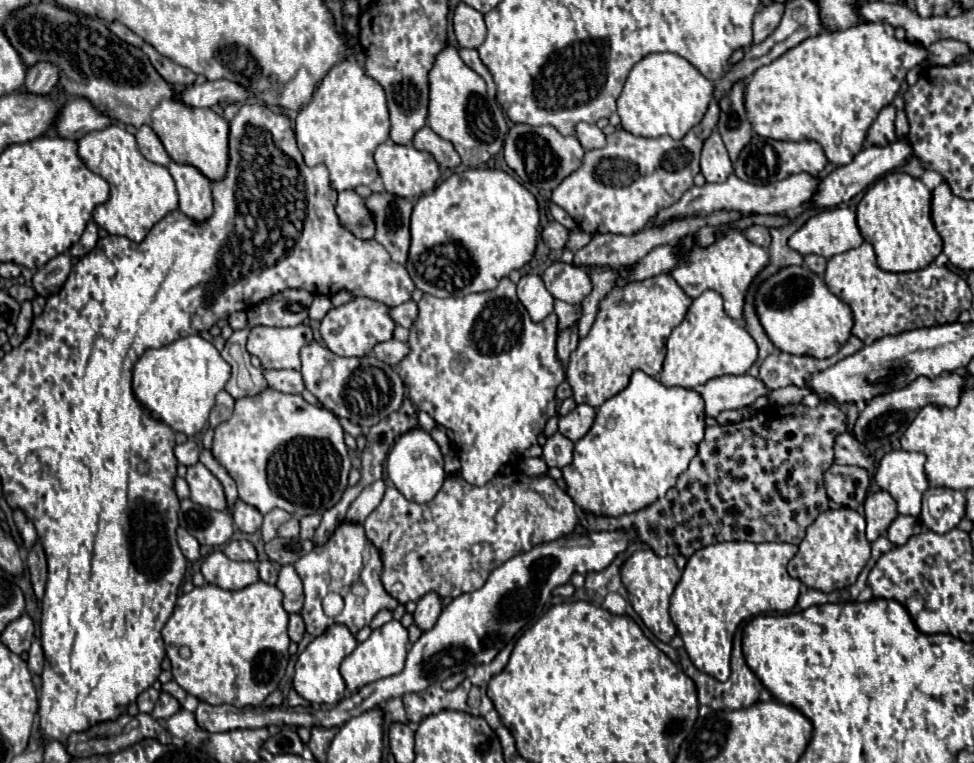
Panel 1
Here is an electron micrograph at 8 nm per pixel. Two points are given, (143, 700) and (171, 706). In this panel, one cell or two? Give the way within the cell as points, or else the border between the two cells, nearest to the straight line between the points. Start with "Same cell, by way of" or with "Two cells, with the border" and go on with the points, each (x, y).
Two cells, with the border (151, 714), (152, 710), (155, 708), (155, 705), (157, 704), (157, 701), (159, 700), (161, 692)

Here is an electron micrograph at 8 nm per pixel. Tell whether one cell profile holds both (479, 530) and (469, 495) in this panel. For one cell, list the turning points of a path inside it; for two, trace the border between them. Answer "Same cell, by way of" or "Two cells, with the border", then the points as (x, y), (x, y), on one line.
Same cell, by way of (473, 515)

